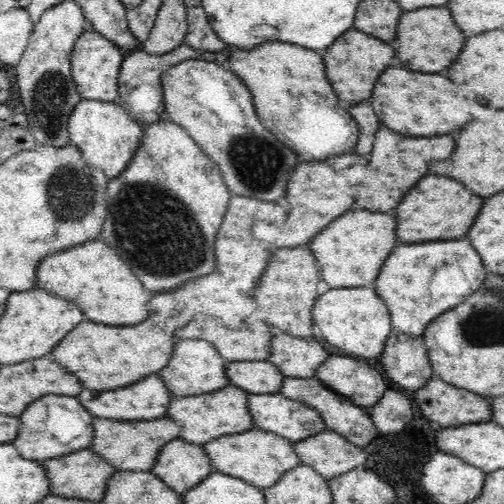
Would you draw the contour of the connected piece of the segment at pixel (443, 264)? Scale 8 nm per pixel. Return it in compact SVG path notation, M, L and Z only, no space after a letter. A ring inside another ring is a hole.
M467 236L421 243L400 242L380 267L372 287L391 312L393 330L420 337L430 321L482 288L487 274L481 256Z

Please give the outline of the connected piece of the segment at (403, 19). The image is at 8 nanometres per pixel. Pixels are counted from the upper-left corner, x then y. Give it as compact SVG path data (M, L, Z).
M447 6L422 7L404 11L397 24L397 37L394 45L396 63L401 68L420 72L440 72L450 66L450 62L460 54L466 36L458 30Z

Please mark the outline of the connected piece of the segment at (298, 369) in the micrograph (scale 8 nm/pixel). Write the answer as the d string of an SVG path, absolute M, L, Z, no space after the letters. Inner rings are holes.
M278 331L272 337L272 348L267 358L286 377L310 378L330 356L317 340L292 336Z

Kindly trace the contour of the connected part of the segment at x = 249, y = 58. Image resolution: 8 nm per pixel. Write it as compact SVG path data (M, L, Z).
M268 41L252 47L249 51L230 46L228 49L230 56L227 67L231 72L237 74L252 93L259 121L280 142L293 150L300 160L320 162L332 158L334 155L345 155L353 151L361 135L360 128L334 93L334 89L328 81L321 52L280 41Z

